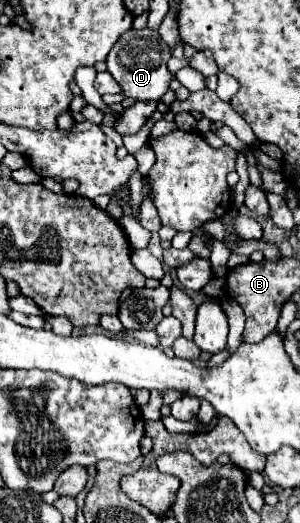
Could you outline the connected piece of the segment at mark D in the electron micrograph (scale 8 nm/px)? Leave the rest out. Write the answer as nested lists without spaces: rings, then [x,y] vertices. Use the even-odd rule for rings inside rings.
[[[144,28],[144,30],[130,30],[120,40],[114,44],[110,50],[106,64],[108,72],[112,78],[120,84],[124,98],[134,98],[134,100],[160,100],[164,92],[168,90],[168,84],[172,80],[166,62],[170,60],[168,46],[164,40],[160,40],[160,34],[156,30]]]

